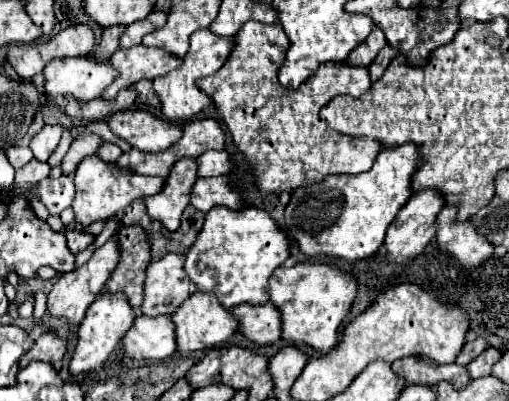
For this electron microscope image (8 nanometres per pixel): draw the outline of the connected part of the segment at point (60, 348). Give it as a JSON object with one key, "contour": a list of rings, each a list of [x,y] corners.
{"contour":[[[42,333],[42,337],[36,339],[34,347],[20,359],[20,369],[32,361],[46,361],[46,363],[58,365],[62,361],[64,353],[66,353],[64,339],[60,339],[52,333]]]}

